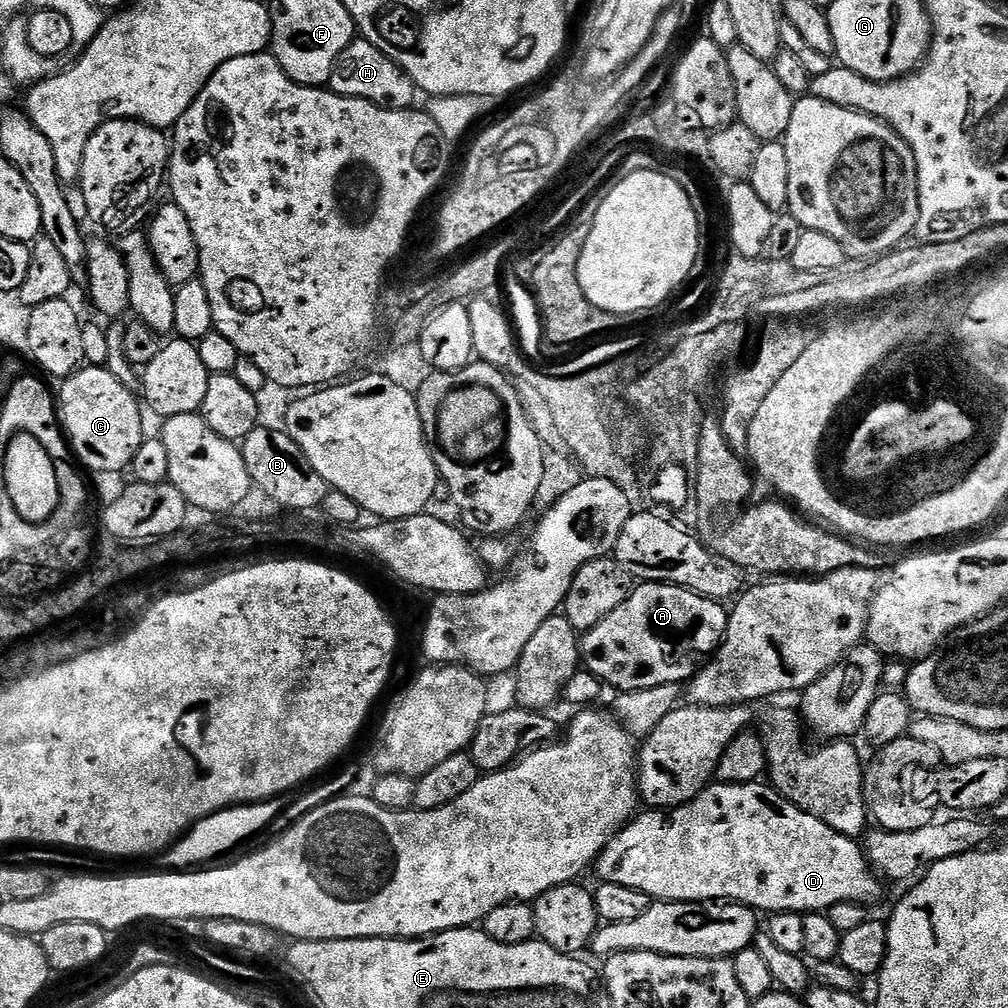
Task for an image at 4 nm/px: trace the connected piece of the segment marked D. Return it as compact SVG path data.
M713 782L704 791L699 792L688 804L681 804L679 808L668 811L644 810L633 816L626 827L621 830L604 848L604 852L596 859L594 872L605 884L630 886L634 890L642 890L651 896L653 901L667 902L670 904L695 904L697 902L735 902L744 904L747 908L760 914L775 914L777 912L799 912L811 914L813 912L827 913L829 908L842 903L863 904L871 906L883 894L885 885L868 862L865 849L860 848L855 839L835 832L826 822L814 818L809 812L803 812L796 804L791 804L783 794L777 792L775 787L764 782L750 784L722 784Z

